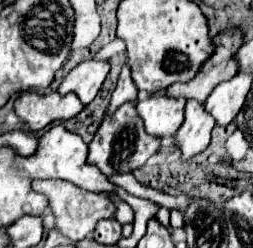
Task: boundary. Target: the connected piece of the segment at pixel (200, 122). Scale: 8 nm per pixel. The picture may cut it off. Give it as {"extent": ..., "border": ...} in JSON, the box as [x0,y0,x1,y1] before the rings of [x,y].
{"extent":[176,100,214,160],"border":[[[188,100],[186,102],[186,114],[184,114],[184,122],[180,126],[180,130],[176,132],[176,150],[180,152],[180,160],[190,160],[196,154],[200,154],[202,150],[206,150],[206,146],[210,144],[210,132],[214,128],[214,118],[204,110],[204,104],[196,102],[196,100]]]}

